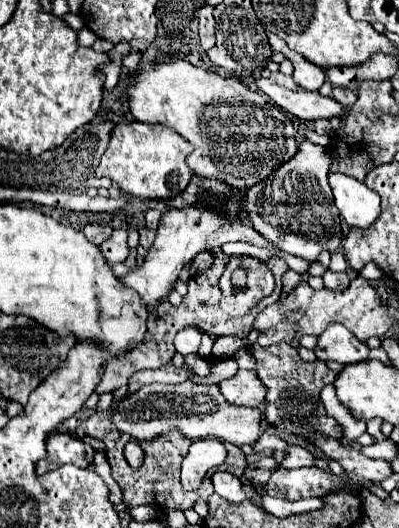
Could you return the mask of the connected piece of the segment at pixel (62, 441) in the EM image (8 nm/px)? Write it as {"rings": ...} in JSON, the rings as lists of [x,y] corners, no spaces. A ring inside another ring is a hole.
{"rings":[[[51,433],[47,437],[47,463],[45,469],[41,469],[37,465],[39,471],[51,471],[51,469],[57,469],[65,463],[73,463],[75,467],[89,467],[91,461],[93,461],[93,447],[69,433]]]}

